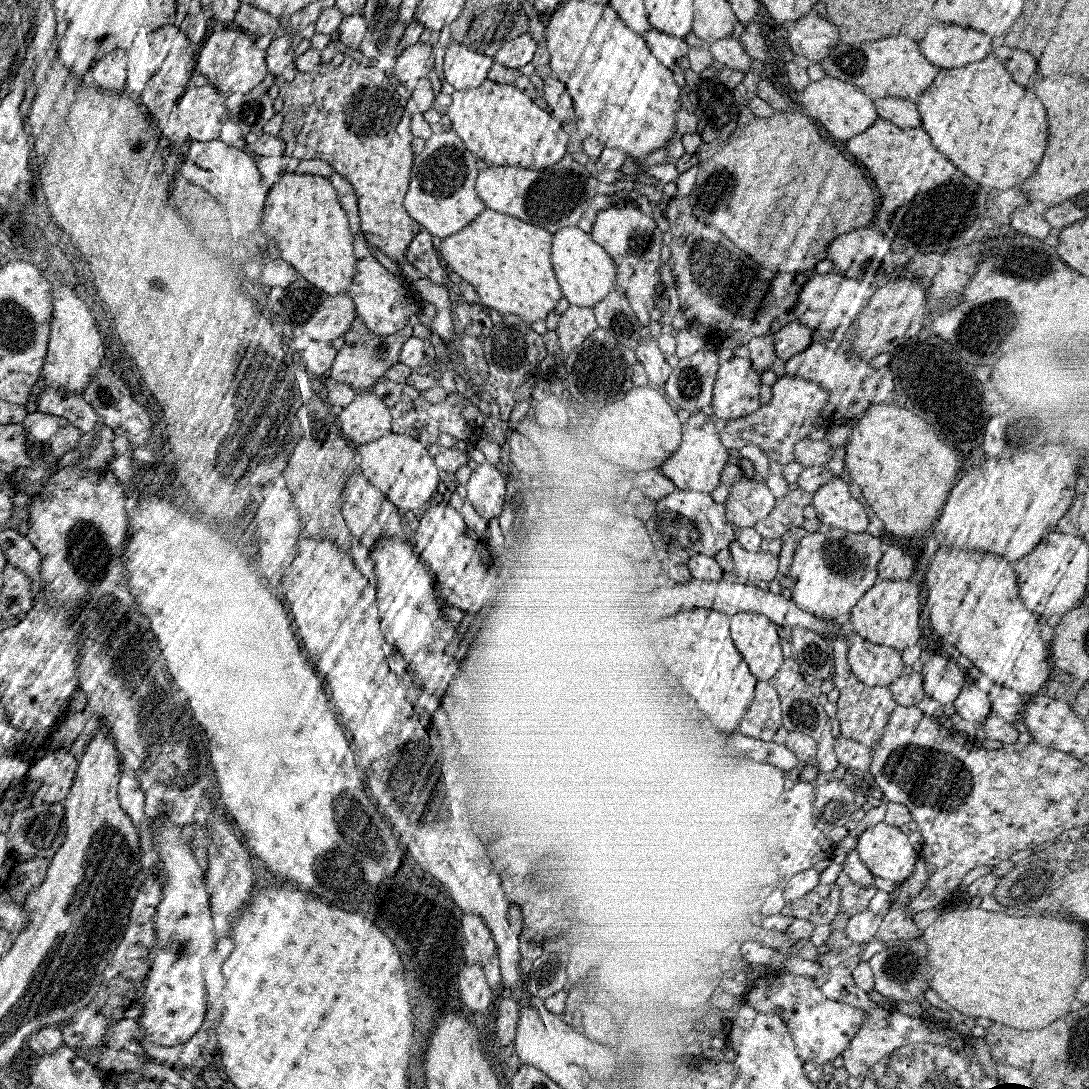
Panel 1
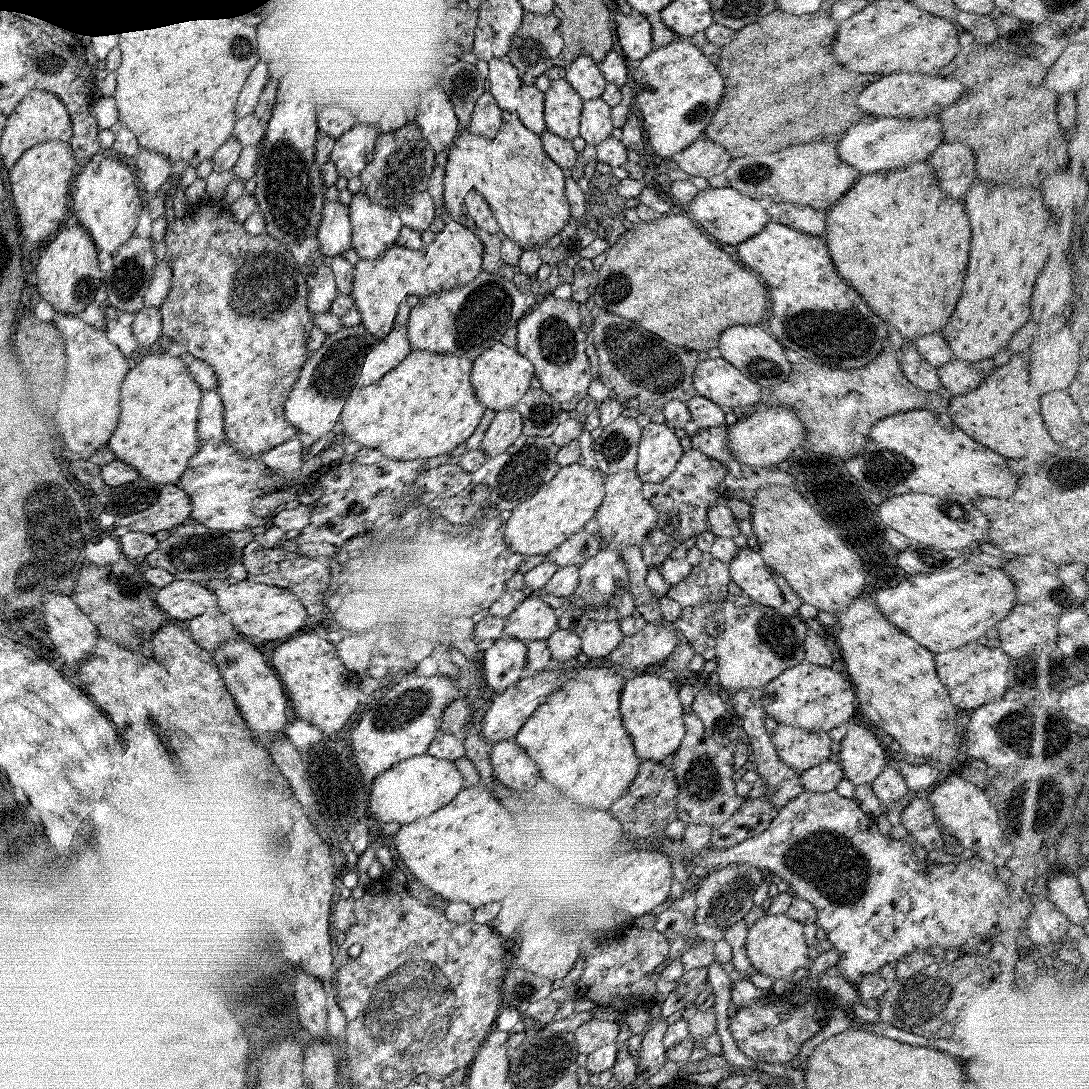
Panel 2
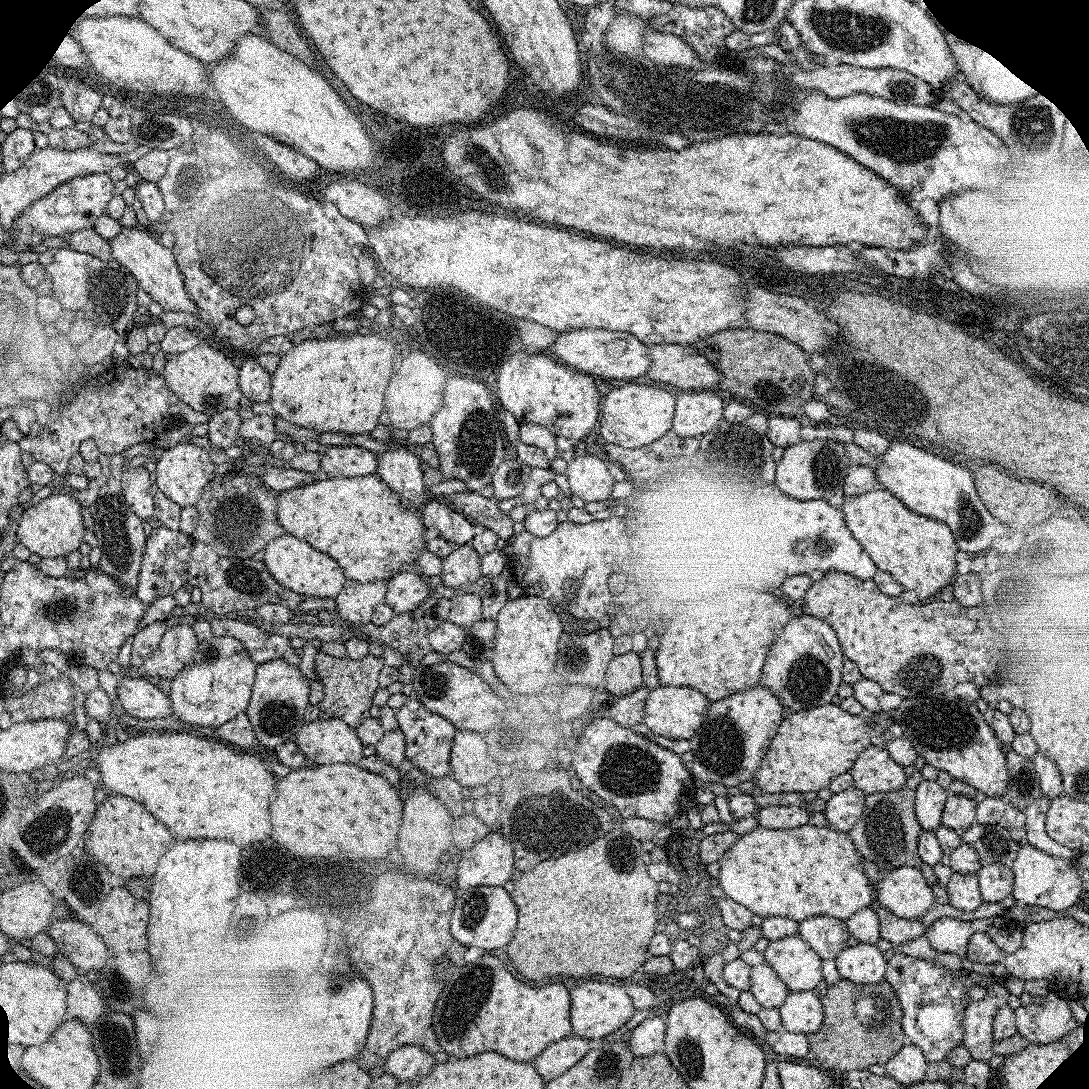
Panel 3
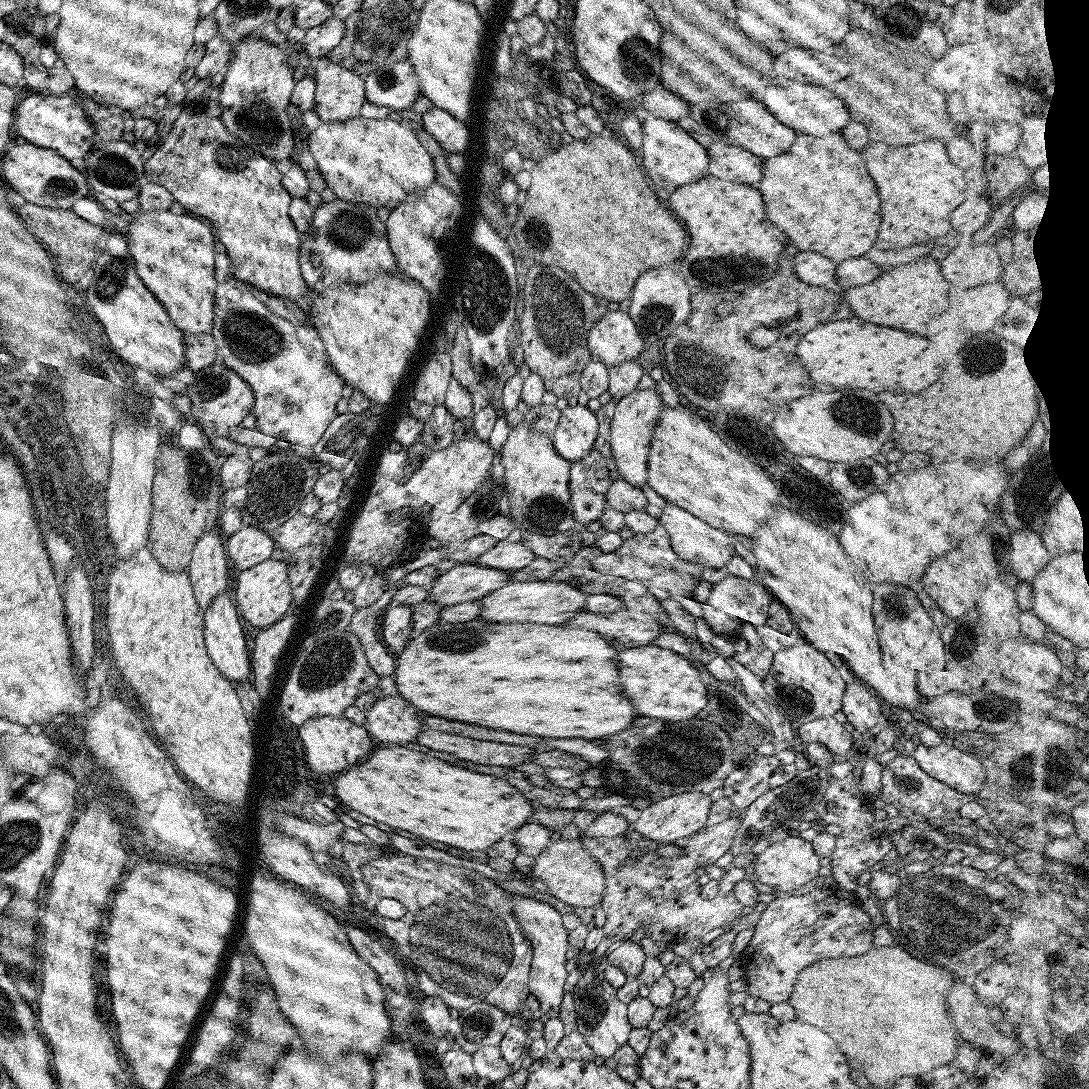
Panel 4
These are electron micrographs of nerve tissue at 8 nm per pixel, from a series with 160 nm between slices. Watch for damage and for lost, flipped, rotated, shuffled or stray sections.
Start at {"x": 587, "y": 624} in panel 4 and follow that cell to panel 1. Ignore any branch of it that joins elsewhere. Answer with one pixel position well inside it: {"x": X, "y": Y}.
{"x": 763, "y": 566}

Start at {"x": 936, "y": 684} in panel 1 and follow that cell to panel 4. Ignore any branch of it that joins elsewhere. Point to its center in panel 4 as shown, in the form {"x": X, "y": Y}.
{"x": 862, "y": 709}

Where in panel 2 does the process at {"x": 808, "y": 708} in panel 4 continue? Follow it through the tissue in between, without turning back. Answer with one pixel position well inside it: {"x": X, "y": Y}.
{"x": 817, "y": 698}

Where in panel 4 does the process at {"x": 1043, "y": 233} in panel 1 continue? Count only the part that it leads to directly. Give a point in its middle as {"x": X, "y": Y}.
{"x": 815, "y": 269}

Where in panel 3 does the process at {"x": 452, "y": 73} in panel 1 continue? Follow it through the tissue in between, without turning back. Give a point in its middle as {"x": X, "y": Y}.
{"x": 874, "y": 771}

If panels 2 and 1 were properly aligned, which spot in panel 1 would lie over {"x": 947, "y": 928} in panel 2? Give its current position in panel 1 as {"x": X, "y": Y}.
{"x": 1039, "y": 816}

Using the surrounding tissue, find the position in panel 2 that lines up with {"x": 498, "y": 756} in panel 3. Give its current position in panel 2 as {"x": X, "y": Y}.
{"x": 637, "y": 437}

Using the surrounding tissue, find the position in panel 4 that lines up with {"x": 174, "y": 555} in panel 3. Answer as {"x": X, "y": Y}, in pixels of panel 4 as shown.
{"x": 758, "y": 777}

